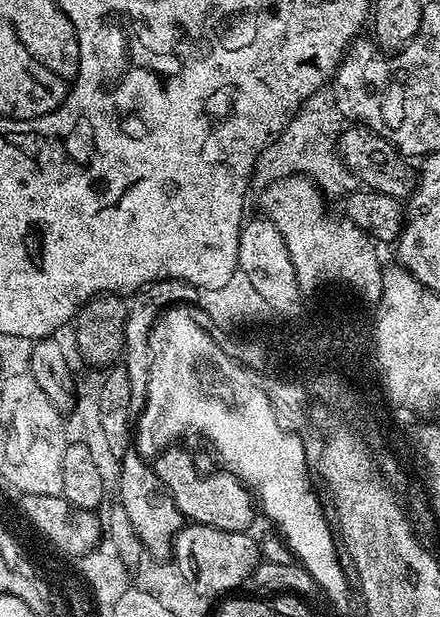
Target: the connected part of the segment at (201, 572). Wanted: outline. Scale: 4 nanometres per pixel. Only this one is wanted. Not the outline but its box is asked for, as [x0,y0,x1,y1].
[172,523,259,598]

